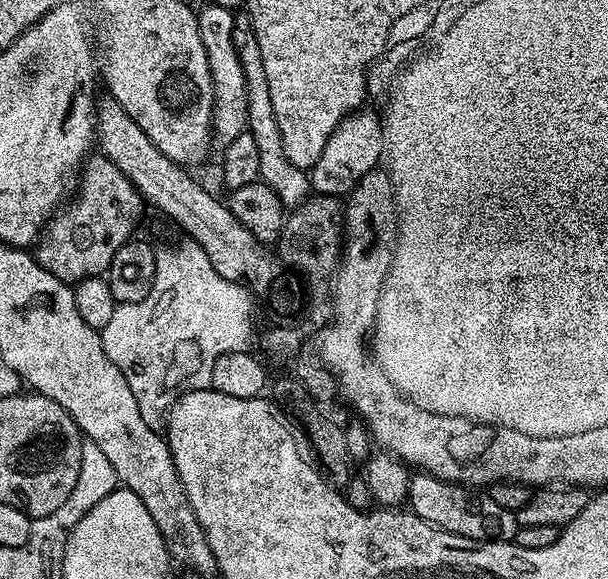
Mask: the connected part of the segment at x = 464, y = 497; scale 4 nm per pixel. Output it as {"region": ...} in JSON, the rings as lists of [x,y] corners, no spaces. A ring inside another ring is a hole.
{"region":[[[425,473],[411,474],[408,507],[424,521],[448,533],[479,539],[485,543],[509,543],[519,528],[517,514],[496,505],[496,501],[492,501],[485,490],[449,483]]]}

